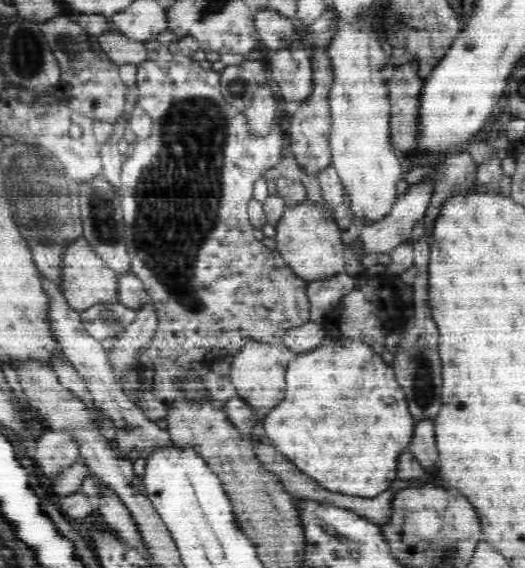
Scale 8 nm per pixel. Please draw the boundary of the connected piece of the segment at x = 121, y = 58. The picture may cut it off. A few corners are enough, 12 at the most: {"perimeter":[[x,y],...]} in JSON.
{"perimeter":[[123,34],[98,36],[100,49],[117,65],[137,66],[148,54],[144,42]]}

